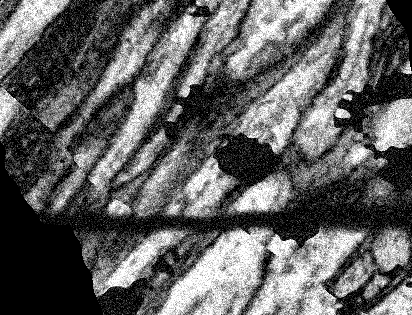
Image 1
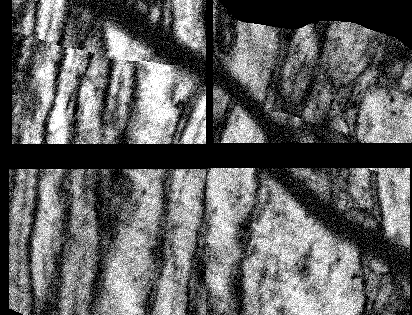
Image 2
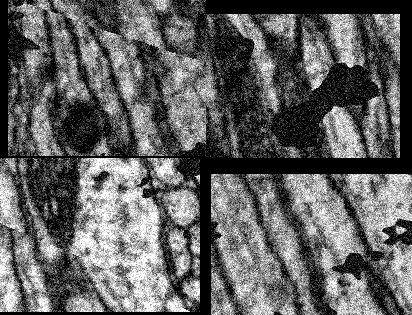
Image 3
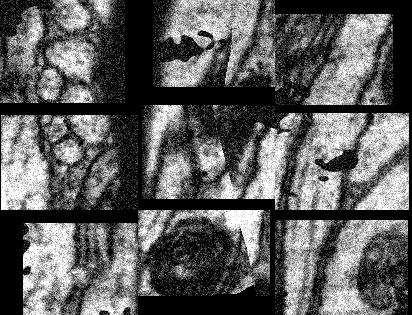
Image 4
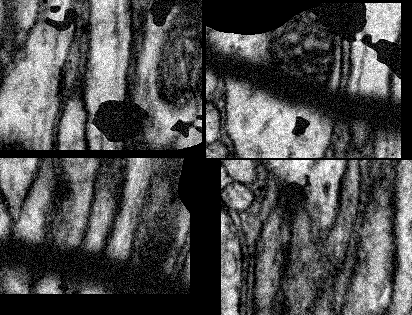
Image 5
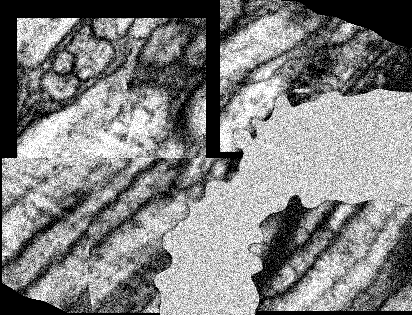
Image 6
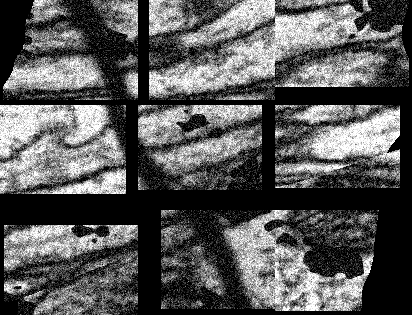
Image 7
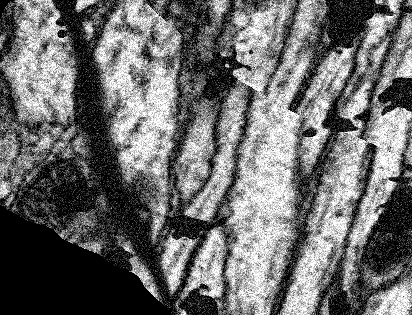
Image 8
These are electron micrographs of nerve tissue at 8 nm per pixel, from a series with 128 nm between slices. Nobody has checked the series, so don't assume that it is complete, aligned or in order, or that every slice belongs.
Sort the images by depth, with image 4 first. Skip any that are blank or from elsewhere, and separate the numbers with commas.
4, 5, 7, 8, 3, 1, 2, 6

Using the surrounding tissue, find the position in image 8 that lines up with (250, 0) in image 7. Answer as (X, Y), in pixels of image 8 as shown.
(362, 296)

